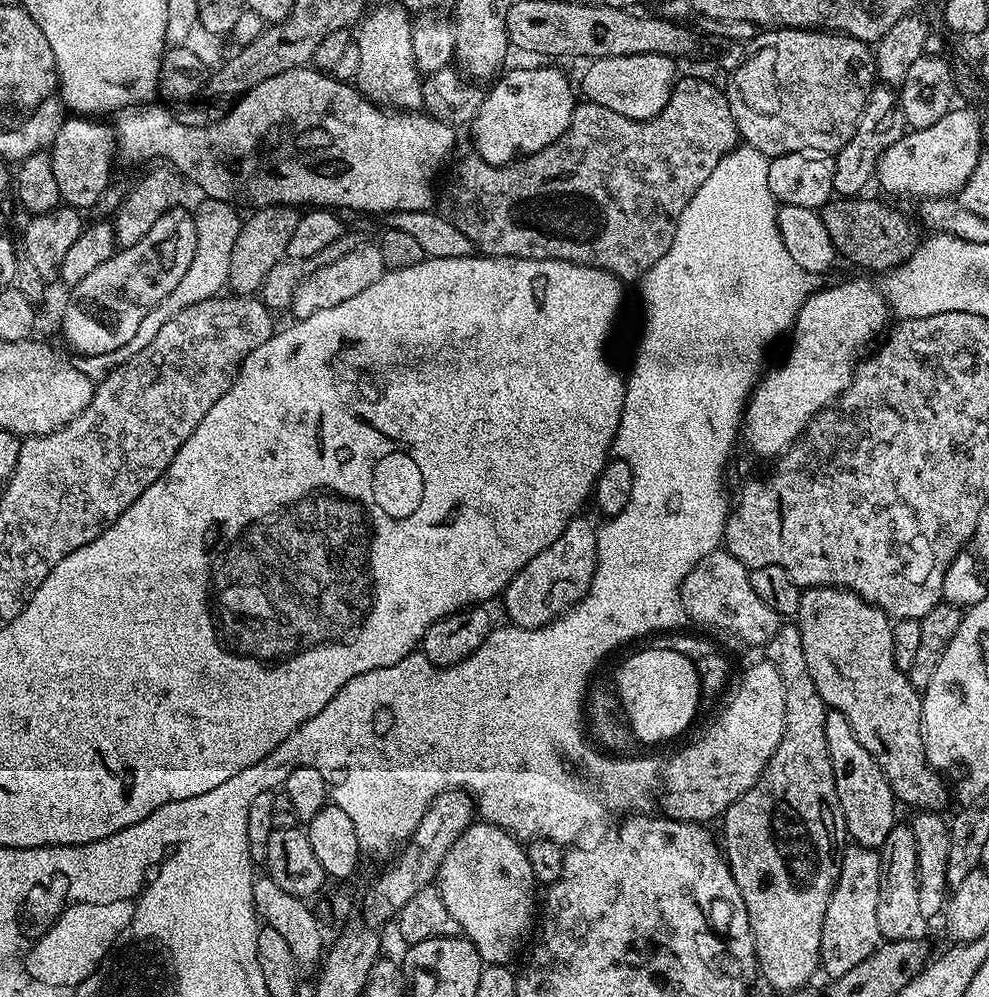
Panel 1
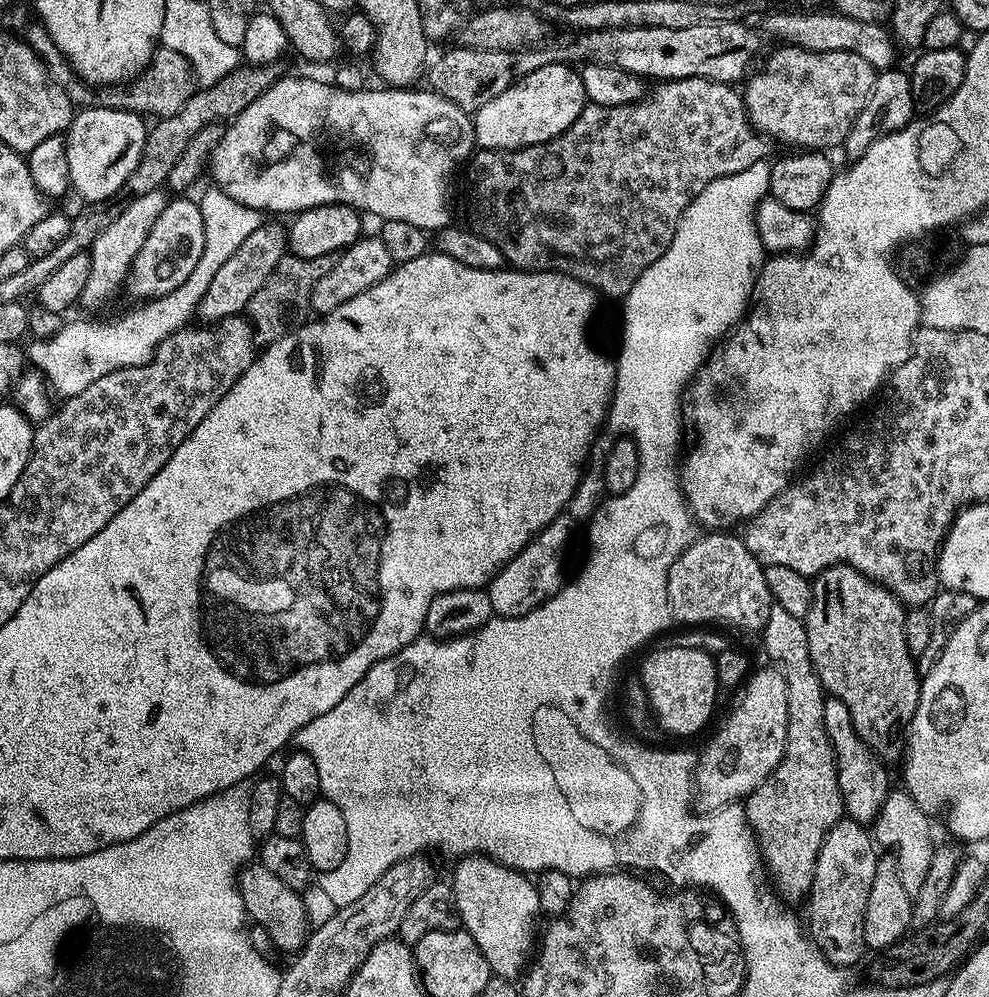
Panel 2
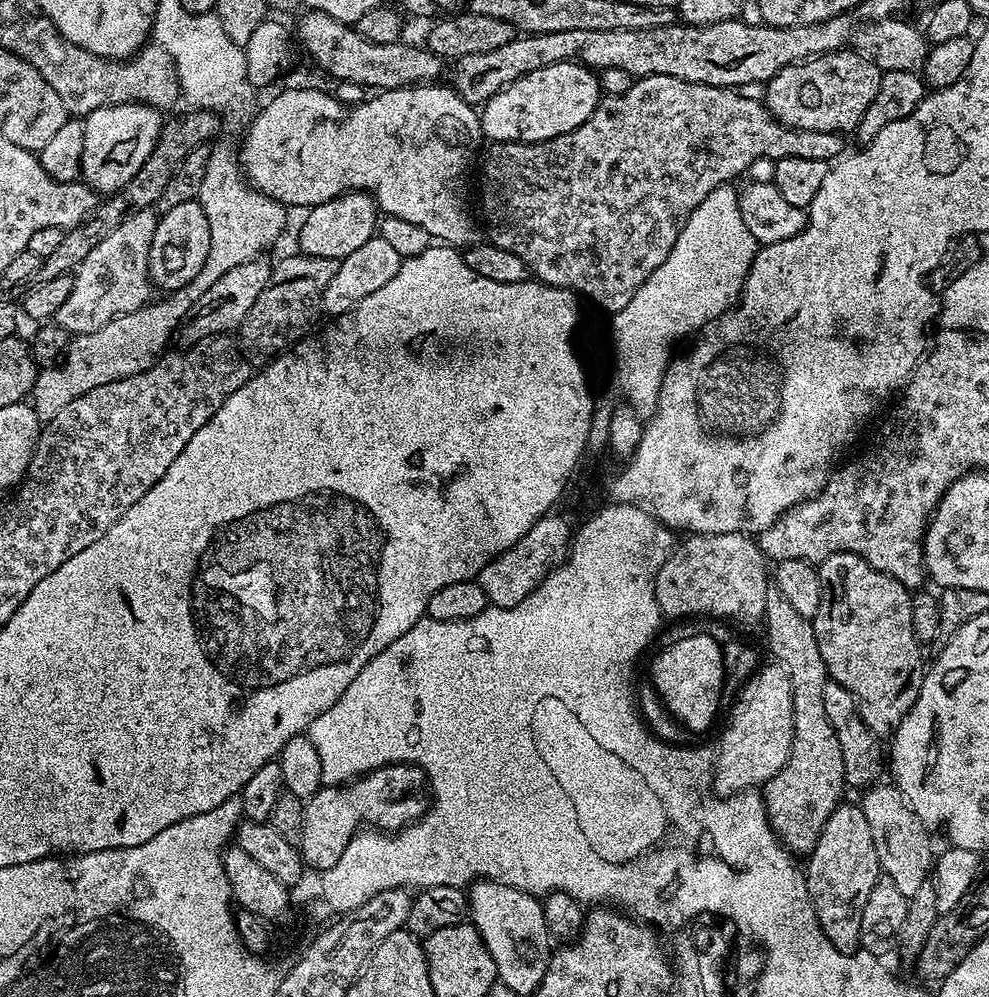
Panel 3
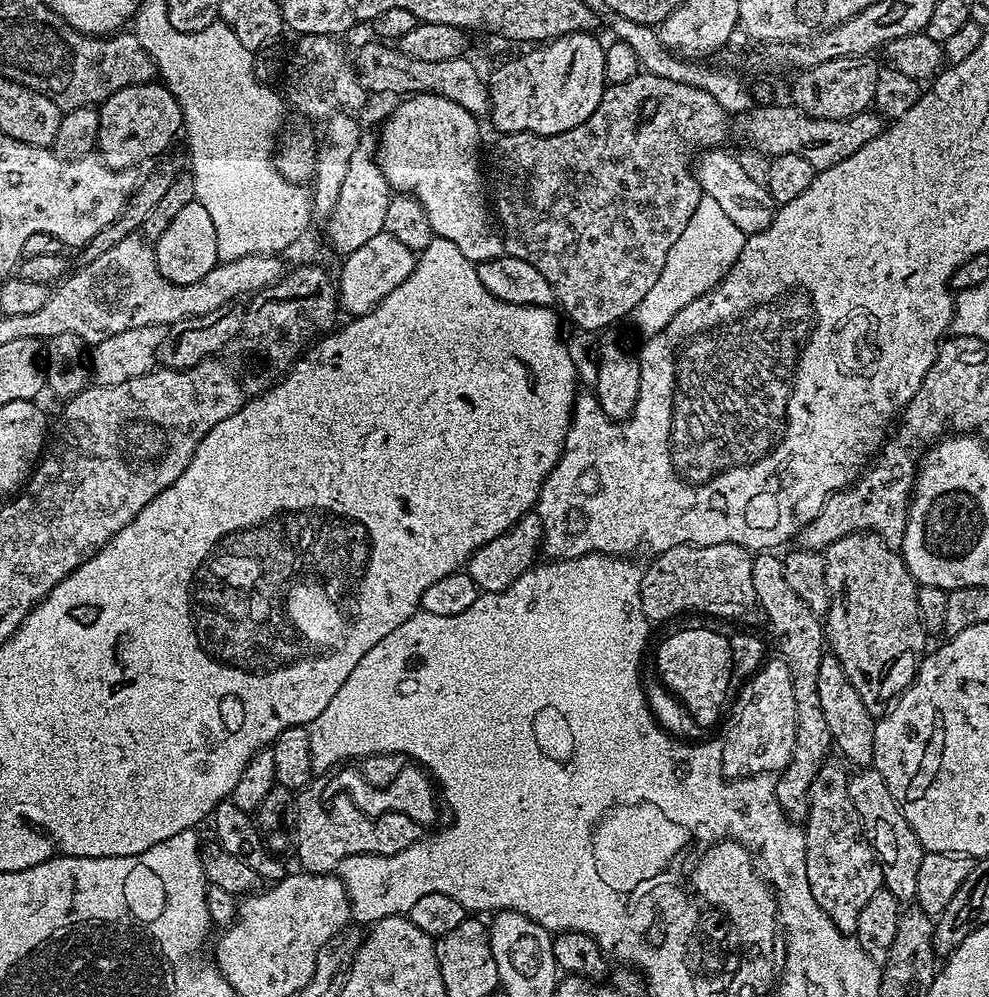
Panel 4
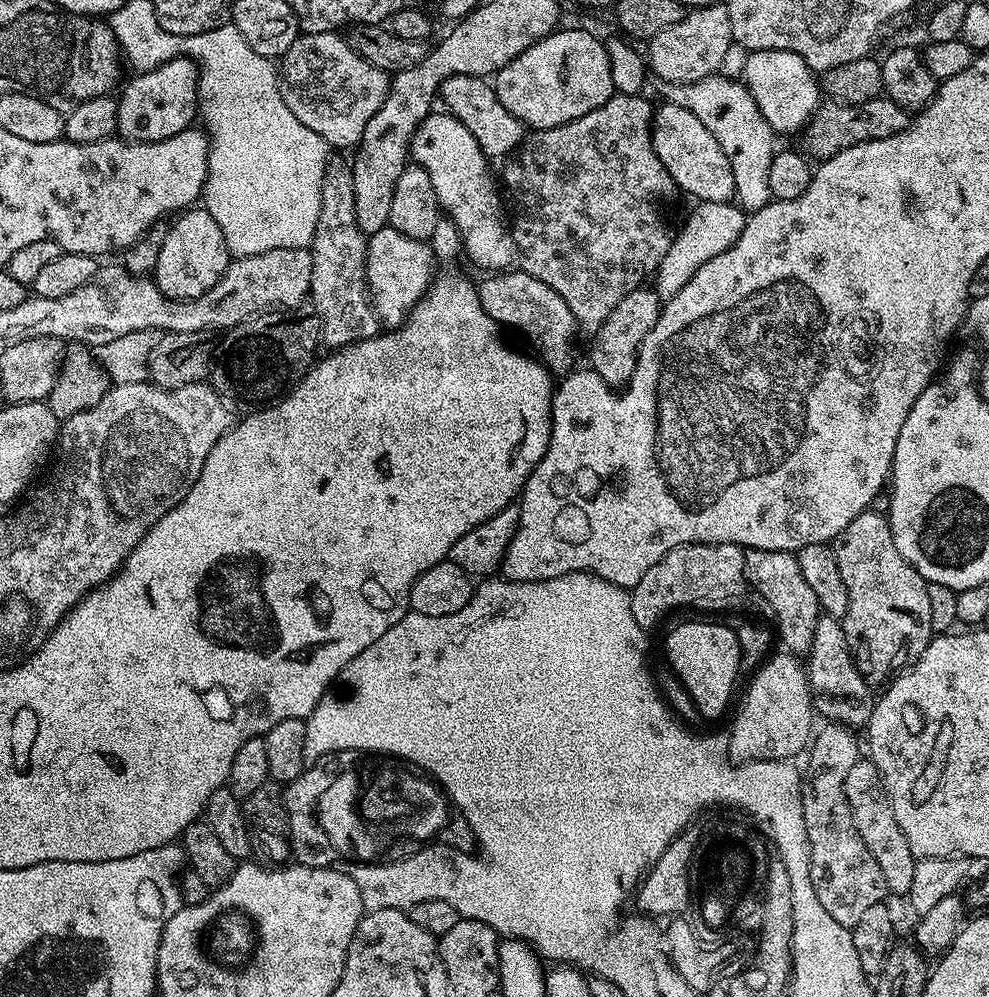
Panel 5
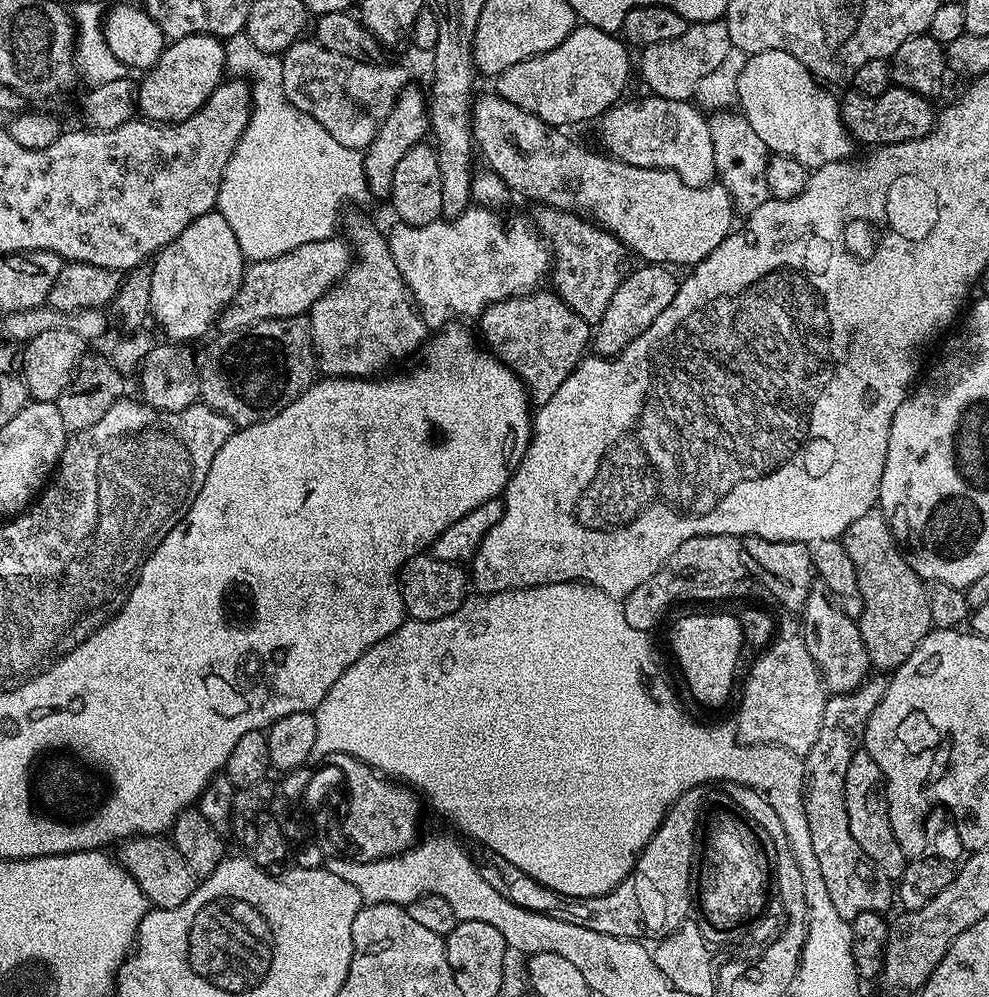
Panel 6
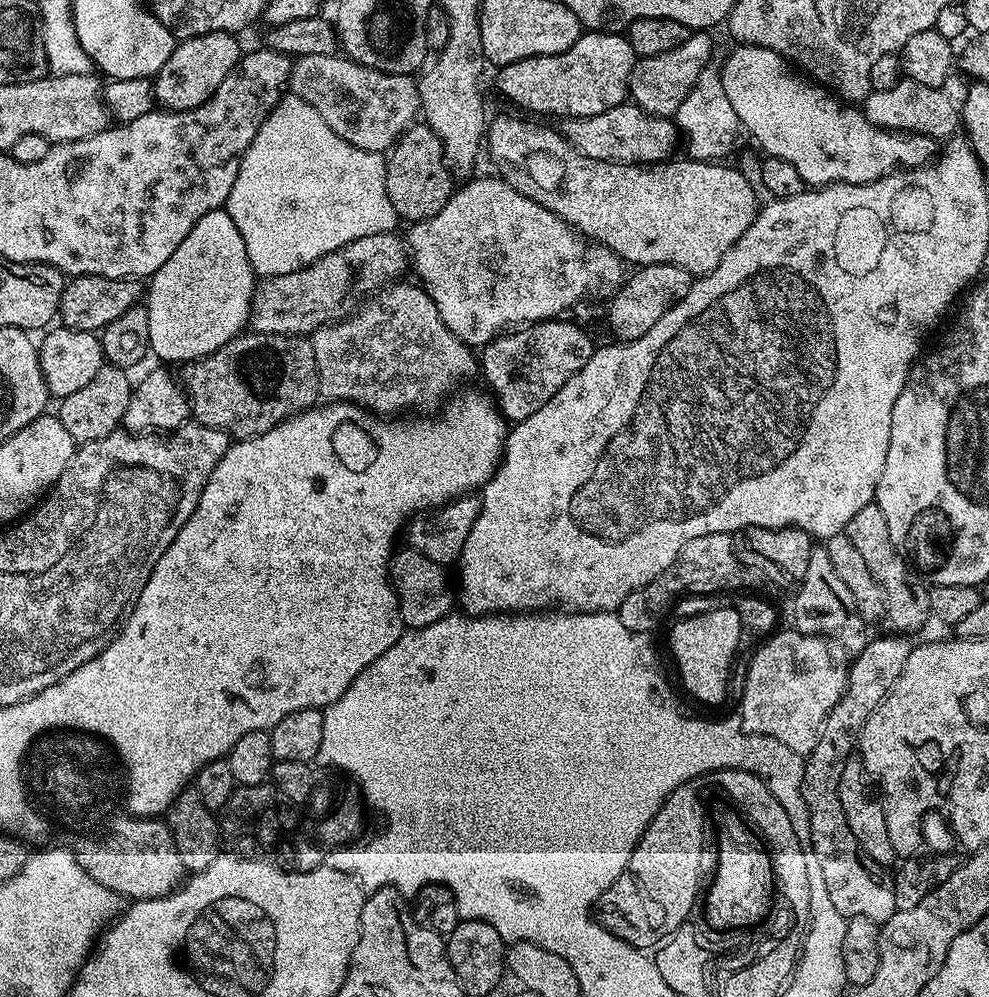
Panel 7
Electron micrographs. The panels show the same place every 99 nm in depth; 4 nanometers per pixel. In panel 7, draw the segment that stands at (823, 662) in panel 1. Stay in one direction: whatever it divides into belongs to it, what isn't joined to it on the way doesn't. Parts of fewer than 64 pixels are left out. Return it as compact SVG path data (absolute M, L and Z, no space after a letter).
M875 502L862 506L854 518L850 518L846 534L854 547L860 551L862 558L866 558L866 566L870 566L870 574L884 591L886 605L886 624L896 634L913 634L924 623L929 623L928 588L925 581L905 562L900 551L890 542L890 526L886 526L886 514Z

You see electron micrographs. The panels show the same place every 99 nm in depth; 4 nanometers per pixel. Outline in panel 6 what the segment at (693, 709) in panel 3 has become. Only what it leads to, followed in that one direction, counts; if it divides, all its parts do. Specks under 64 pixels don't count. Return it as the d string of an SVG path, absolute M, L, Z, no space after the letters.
M696 612L693 616L684 616L672 628L672 652L676 655L676 660L680 663L680 672L684 675L684 680L688 683L688 688L692 691L692 696L704 708L720 708L732 696L732 683L736 680L736 663L740 660L740 650L745 647L743 640L742 626L739 625L739 615L728 612Z

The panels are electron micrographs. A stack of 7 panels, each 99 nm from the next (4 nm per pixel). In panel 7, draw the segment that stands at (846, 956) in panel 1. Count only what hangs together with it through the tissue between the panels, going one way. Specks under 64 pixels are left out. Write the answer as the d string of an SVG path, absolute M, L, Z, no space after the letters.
M873 635L866 647L851 657L852 665L849 663L846 668L846 683L842 698L838 698L826 722L821 726L818 746L814 746L814 750L805 759L802 778L802 798L806 798L806 806L810 810L810 842L814 854L818 854L818 863L822 865L822 874L826 878L826 890L830 893L830 899L834 902L838 914L842 914L845 918L850 916L870 918L879 925L898 911L892 885L893 877L889 873L887 876L884 873L887 872L885 865L874 862L874 858L870 858L870 854L866 854L862 846L858 846L858 838L850 834L850 822L846 822L846 814L842 814L842 798L838 794L838 786L842 770L846 770L846 762L857 751L866 722L875 714L876 707L887 698L888 691L898 682L906 666L906 658L910 658L914 647L913 641L908 641L911 639L907 635L887 635Z

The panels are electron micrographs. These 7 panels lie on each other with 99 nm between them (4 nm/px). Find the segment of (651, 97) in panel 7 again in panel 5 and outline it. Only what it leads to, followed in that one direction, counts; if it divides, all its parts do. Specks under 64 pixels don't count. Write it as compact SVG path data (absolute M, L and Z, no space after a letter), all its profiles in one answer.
M709 2L704 8L685 11L682 22L674 22L674 26L658 30L658 34L647 41L646 48L647 67L653 77L657 76L657 81L688 84L719 73L724 68L728 51L734 48L727 3Z

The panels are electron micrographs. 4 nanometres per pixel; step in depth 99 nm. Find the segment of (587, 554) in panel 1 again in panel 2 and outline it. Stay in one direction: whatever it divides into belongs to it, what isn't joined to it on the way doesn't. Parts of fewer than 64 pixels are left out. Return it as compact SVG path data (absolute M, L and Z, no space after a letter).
M561 514L539 536L533 536L532 541L509 564L504 565L486 586L493 613L496 616L524 616L560 591L566 583L564 551L571 544L572 520L568 514Z

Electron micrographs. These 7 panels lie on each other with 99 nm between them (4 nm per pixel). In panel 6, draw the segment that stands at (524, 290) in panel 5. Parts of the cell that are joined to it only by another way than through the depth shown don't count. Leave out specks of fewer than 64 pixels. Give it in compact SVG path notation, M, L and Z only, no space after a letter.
M544 291L494 302L478 318L483 343L524 383L531 403L536 406L550 402L554 390L570 378L572 371L585 359L594 336L590 325L574 314L555 291Z

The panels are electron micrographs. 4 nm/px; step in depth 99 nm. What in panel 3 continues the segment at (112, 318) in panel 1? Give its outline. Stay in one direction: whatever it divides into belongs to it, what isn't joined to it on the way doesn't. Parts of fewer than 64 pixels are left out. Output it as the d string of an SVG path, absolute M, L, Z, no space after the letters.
M199 199L182 202L182 206L174 206L174 210L163 213L157 219L152 235L148 270L153 285L157 289L164 288L165 293L183 290L192 281L194 274L202 270L206 254L210 254L210 226L206 222L206 214Z

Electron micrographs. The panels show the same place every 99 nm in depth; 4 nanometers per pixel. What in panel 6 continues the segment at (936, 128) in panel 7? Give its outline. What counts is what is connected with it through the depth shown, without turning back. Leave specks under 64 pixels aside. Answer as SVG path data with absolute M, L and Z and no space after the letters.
M895 86L888 87L877 96L851 90L840 100L840 119L848 127L853 141L861 140L867 146L897 144L907 140L917 140L930 134L936 127L937 109L932 109L933 101L917 92Z

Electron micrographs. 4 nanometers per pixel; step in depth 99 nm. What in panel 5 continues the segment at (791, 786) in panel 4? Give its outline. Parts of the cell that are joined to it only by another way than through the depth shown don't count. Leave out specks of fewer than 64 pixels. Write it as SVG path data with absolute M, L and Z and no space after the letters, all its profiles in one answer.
M747 549L744 554L744 578L751 591L753 588L768 603L768 608L776 619L778 640L784 643L781 645L793 654L807 654L814 638L814 626L822 613L818 598L814 598L814 590L810 590L806 578L802 578L802 570L795 555L778 550Z

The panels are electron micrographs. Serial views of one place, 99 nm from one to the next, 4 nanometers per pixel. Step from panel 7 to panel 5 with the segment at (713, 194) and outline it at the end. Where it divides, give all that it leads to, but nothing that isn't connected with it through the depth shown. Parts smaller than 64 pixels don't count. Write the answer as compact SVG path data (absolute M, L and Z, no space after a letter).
M454 74L442 81L438 96L442 104L444 100L443 107L457 116L466 126L466 130L474 134L474 138L478 138L478 146L482 146L485 156L507 157L521 147L526 136L526 126L514 114L510 114L510 110L506 110L502 102L498 102L495 87L485 77Z

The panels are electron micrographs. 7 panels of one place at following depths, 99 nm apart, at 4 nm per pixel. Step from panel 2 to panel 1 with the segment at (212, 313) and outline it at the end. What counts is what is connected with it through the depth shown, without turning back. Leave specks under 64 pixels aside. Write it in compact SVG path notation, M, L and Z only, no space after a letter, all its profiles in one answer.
M270 204L267 208L256 208L253 213L249 220L247 217L241 223L238 242L234 242L234 250L230 254L230 270L226 284L238 296L259 293L266 274L274 270L279 260L287 257L290 238L301 218L301 213L287 204Z

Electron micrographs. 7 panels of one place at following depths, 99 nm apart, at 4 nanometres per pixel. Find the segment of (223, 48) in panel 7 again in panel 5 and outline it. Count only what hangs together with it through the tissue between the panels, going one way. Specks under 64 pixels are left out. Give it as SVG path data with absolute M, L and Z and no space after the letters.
M176 56L173 60L169 60L167 64L158 66L149 72L142 72L131 77L133 80L124 88L124 93L119 93L116 105L118 106L118 118L116 119L116 132L125 140L141 140L142 142L158 142L170 138L174 134L178 134L182 130L193 127L194 121L198 116L198 89L200 86L200 69L196 64L189 60L186 56Z

